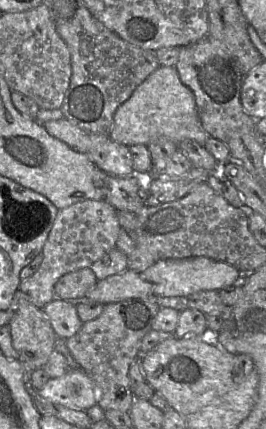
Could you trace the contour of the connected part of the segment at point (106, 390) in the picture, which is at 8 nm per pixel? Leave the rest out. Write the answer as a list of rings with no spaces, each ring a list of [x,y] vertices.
[[[157,298],[109,303],[104,305],[97,318],[83,323],[75,335],[66,339],[73,358],[92,380],[97,404],[104,411],[129,413],[135,399],[130,389],[129,369],[139,356],[142,339],[152,330],[152,323],[160,308]]]

